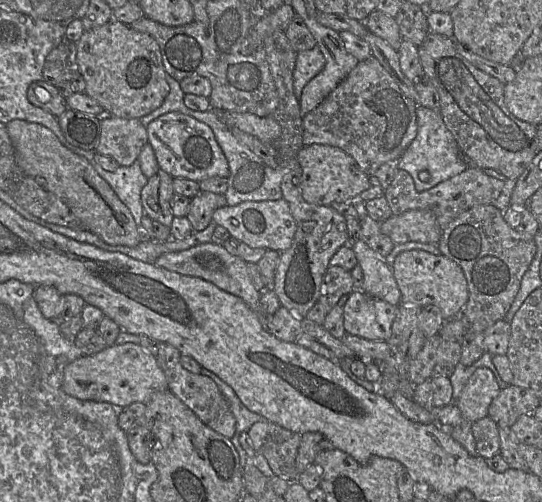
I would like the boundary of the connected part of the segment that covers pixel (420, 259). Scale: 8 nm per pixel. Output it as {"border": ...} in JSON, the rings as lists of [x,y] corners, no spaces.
{"border":[[[407,250],[395,257],[392,270],[401,292],[402,304],[418,308],[435,305],[441,309],[445,320],[461,315],[468,301],[467,280],[461,267],[451,259],[423,250]]]}

